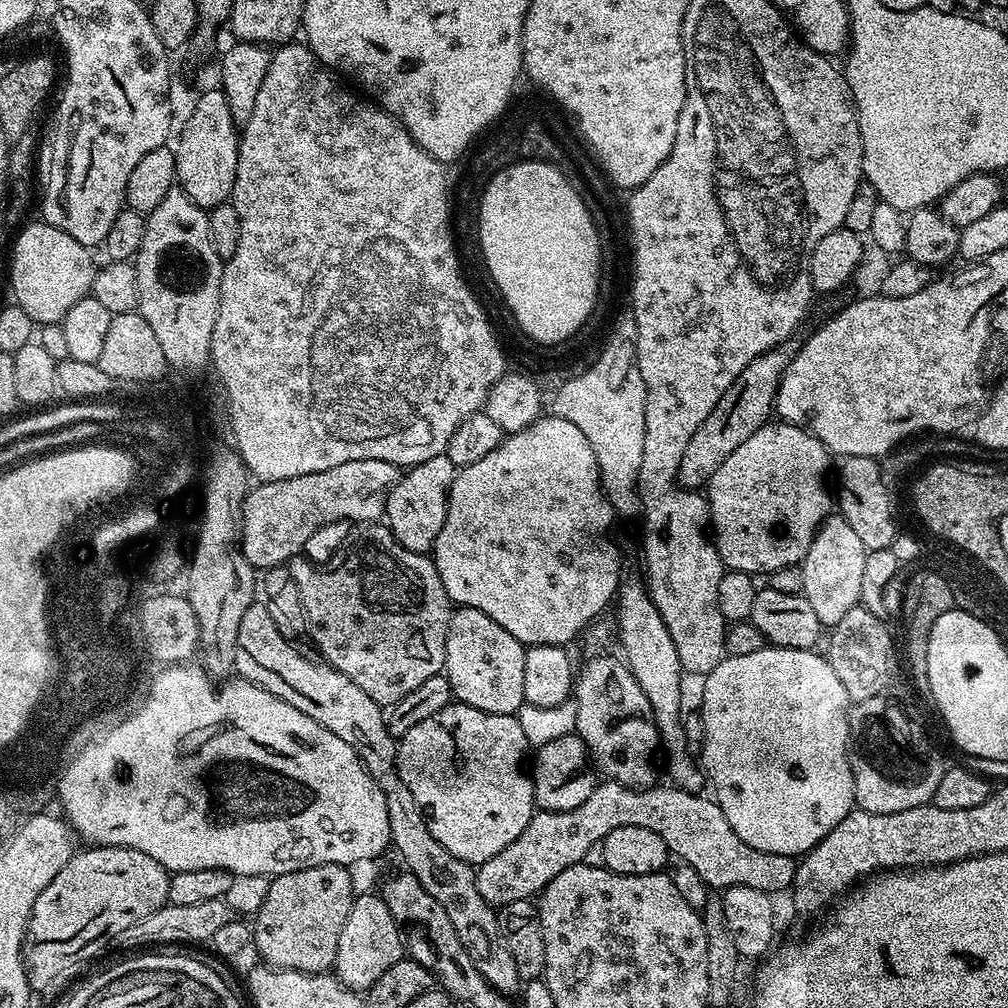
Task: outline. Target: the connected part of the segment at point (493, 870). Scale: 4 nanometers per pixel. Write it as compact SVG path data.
M600 782L582 802L582 806L574 806L574 810L565 812L533 811L530 822L506 850L494 854L485 864L476 868L476 885L478 894L493 906L503 906L519 900L532 900L544 891L545 886L562 870L575 864L583 864L589 859L588 851L599 845L610 834L610 830L618 830L618 826L646 826L646 830L654 830L666 842L669 853L676 856L685 865L692 867L701 875L709 889L723 890L734 886L750 886L754 890L762 890L769 894L777 894L791 889L792 880L796 877L797 861L786 854L770 854L766 850L754 850L754 846L746 846L738 834L734 834L734 826L726 822L726 814L722 814L719 804L707 795L684 792L681 788L667 786L649 786L646 788L627 788L625 784Z

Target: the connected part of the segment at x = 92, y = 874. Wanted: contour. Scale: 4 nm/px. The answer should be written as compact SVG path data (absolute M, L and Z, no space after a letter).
M90 846L73 853L70 862L54 876L32 907L22 954L31 991L44 994L50 984L68 968L96 955L122 930L145 920L168 903L170 874L148 854L128 847Z

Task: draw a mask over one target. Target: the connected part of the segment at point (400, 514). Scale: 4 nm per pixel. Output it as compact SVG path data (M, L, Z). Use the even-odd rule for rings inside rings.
M447 454L426 458L426 462L413 464L407 469L396 484L388 490L382 516L396 541L406 546L406 550L431 553L432 548L436 545L438 534L442 534L442 526L446 522L448 491L457 471L456 464L450 462Z

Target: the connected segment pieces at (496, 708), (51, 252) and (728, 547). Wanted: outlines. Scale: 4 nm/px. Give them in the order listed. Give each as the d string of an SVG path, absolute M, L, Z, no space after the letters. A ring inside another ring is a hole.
M457 607L448 623L446 658L443 675L448 677L452 695L461 704L469 704L490 714L511 716L524 704L522 694L522 666L525 645L514 638L494 618L482 610Z
M37 222L25 223L16 233L16 245L12 248L12 292L15 303L32 319L33 325L58 324L82 297L92 291L92 279L96 277L97 261L92 261L93 253L82 242L70 238L66 230L58 230L54 226Z
M769 422L763 424L758 430L754 430L754 434L750 434L750 438L746 438L746 442L742 442L742 446L738 446L738 450L734 450L734 454L730 454L730 458L726 458L726 462L722 462L722 466L718 466L718 470L714 470L714 478L710 478L706 485L706 499L710 509L710 528L714 533L716 549L720 552L725 569L749 574L757 574L756 572L767 574L782 566L800 564L803 561L804 555L808 553L808 547L812 544L812 538L816 535L817 528L824 523L830 512L828 488L824 485L824 475L828 472L828 460L830 461L828 449L807 428L800 428L797 424Z

